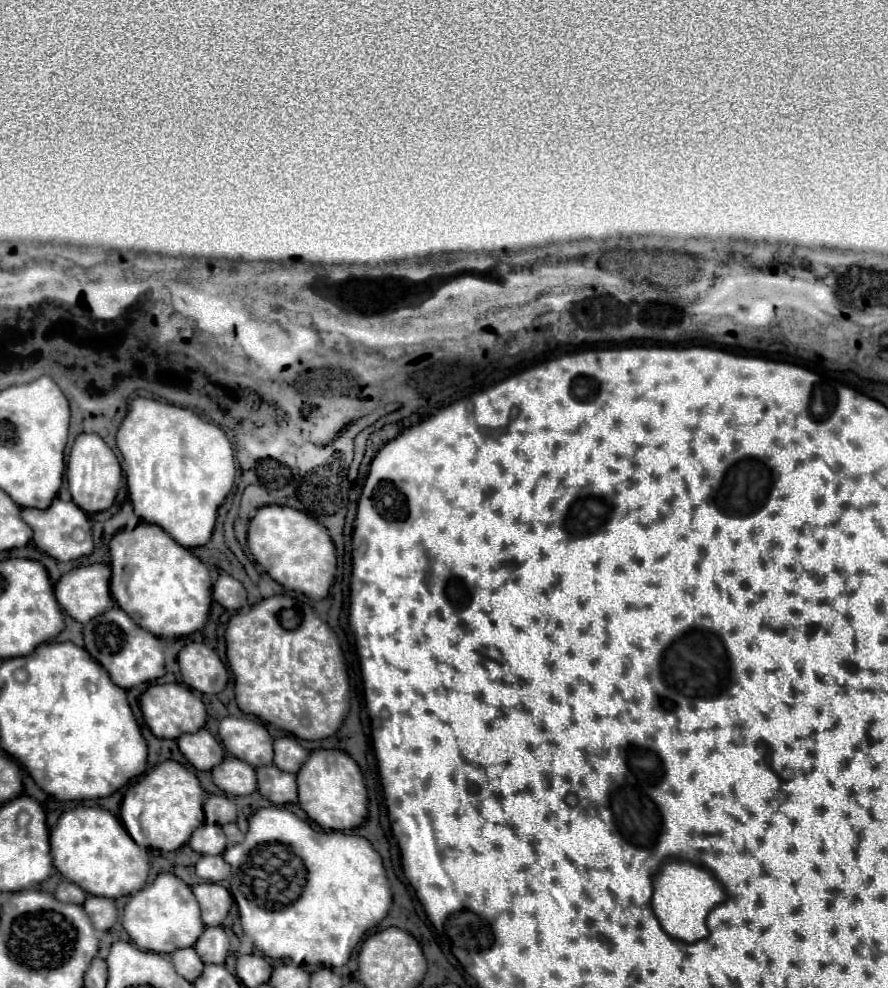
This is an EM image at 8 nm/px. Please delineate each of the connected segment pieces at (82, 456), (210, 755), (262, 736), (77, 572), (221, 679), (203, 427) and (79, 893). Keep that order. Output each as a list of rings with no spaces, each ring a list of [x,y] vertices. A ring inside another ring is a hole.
[[[79,434],[67,462],[67,484],[69,492],[73,496],[73,502],[81,506],[87,514],[107,510],[119,490],[121,484],[121,466],[113,450],[101,440],[97,434]]]
[[[201,728],[193,734],[183,734],[177,744],[185,760],[195,770],[213,770],[213,766],[217,766],[225,756],[223,746],[211,736],[207,728]]]
[[[227,716],[219,722],[219,736],[229,754],[233,754],[235,758],[241,758],[243,762],[249,762],[253,768],[273,764],[273,738],[269,736],[269,732],[265,730],[263,724],[259,724],[251,718]]]
[[[105,564],[79,566],[61,576],[55,586],[59,606],[81,624],[87,624],[95,616],[115,606],[109,592],[111,570]]]
[[[205,644],[185,646],[179,652],[177,660],[185,684],[203,694],[219,694],[229,682],[225,664],[217,656],[217,652],[207,648]]]
[[[135,398],[117,432],[117,448],[123,454],[127,488],[137,518],[161,526],[185,548],[205,546],[215,526],[217,508],[233,488],[235,480],[235,456],[225,432],[217,424],[201,420],[187,408],[151,398]]]
[[[63,880],[63,882],[57,886],[55,896],[57,896],[61,902],[73,902],[73,904],[83,904],[85,898],[87,898],[87,894],[85,894],[77,884],[67,882],[67,880]]]

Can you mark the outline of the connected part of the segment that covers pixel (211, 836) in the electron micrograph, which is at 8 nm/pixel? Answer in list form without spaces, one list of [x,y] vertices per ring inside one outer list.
[[[201,826],[193,832],[189,846],[199,854],[223,854],[227,846],[227,838],[221,830],[221,826]]]

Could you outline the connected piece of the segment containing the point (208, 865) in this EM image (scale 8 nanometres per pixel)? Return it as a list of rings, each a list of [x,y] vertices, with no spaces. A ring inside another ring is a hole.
[[[201,856],[195,870],[197,876],[207,882],[223,882],[231,876],[231,866],[223,860],[223,856]]]

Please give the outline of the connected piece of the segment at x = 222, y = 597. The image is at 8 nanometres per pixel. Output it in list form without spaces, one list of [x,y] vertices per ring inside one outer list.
[[[221,574],[213,584],[213,598],[227,610],[239,610],[247,600],[247,592],[239,580],[229,574]]]

